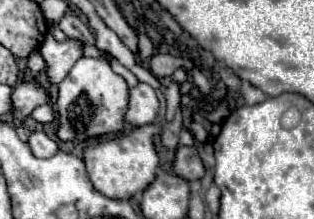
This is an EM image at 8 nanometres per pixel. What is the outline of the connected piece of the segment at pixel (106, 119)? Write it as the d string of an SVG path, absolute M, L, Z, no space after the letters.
M80 57L64 81L58 85L58 89L56 133L60 141L86 141L88 137L122 131L124 113L128 107L128 85L110 69L110 63L106 59Z

